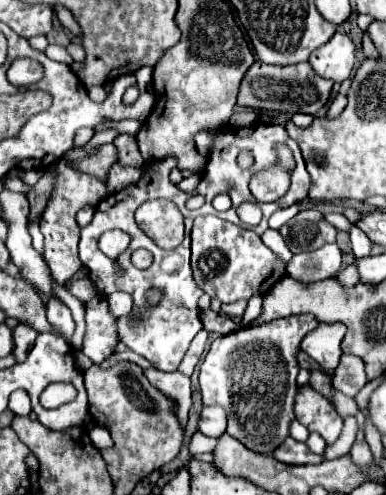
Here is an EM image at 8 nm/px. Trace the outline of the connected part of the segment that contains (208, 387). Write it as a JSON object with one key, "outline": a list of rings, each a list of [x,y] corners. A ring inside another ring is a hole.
{"outline":[[[289,315],[239,329],[211,343],[199,373],[203,405],[223,407],[227,411],[227,433],[247,449],[273,457],[273,451],[289,437],[289,425],[295,421],[295,377],[299,373],[295,355],[299,341],[315,325],[317,321],[311,315]]]}

